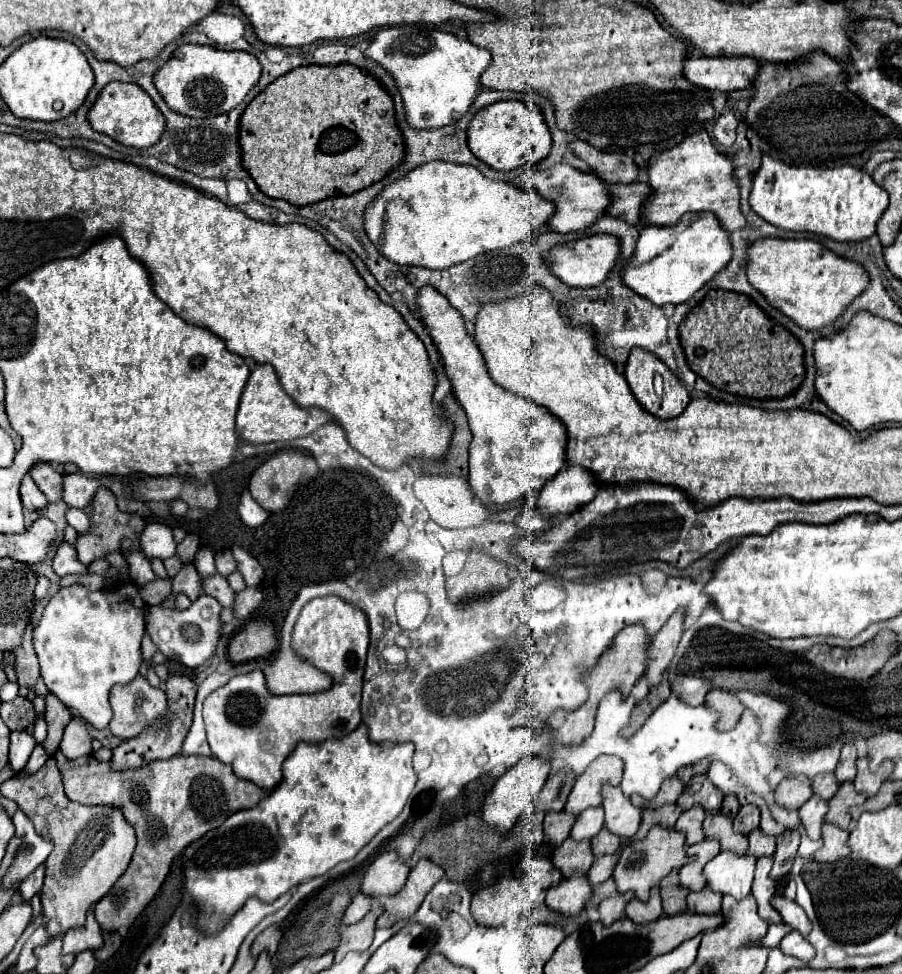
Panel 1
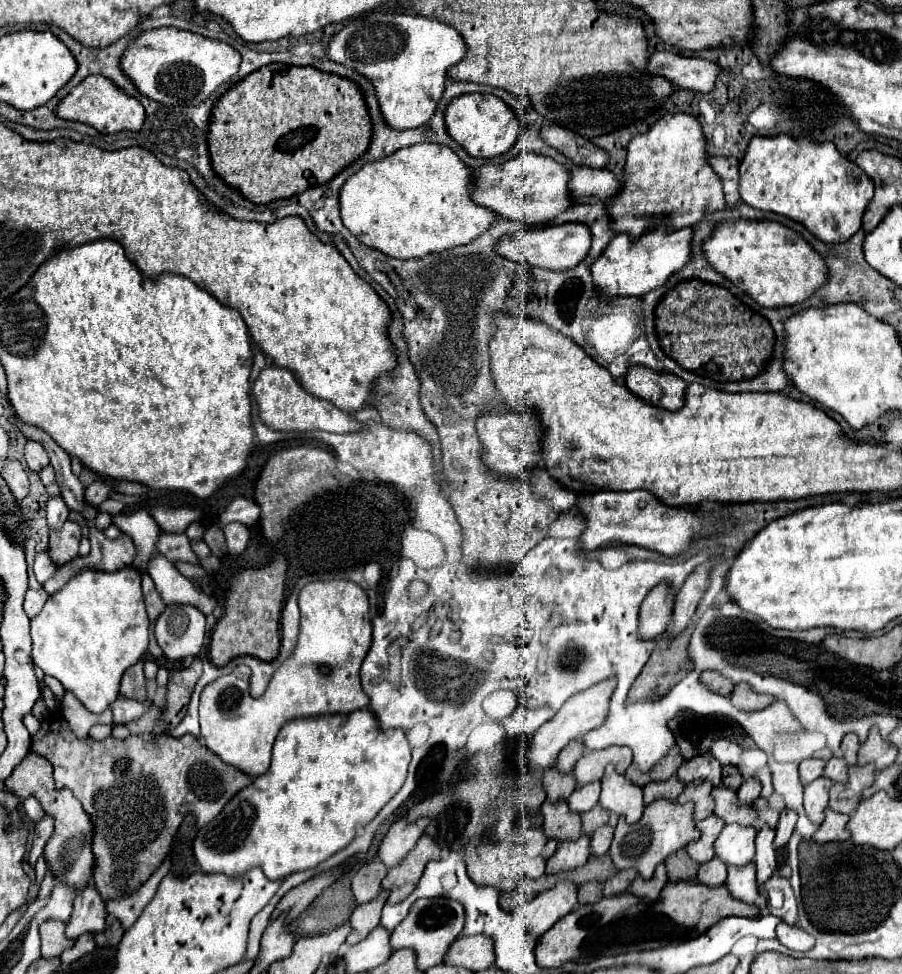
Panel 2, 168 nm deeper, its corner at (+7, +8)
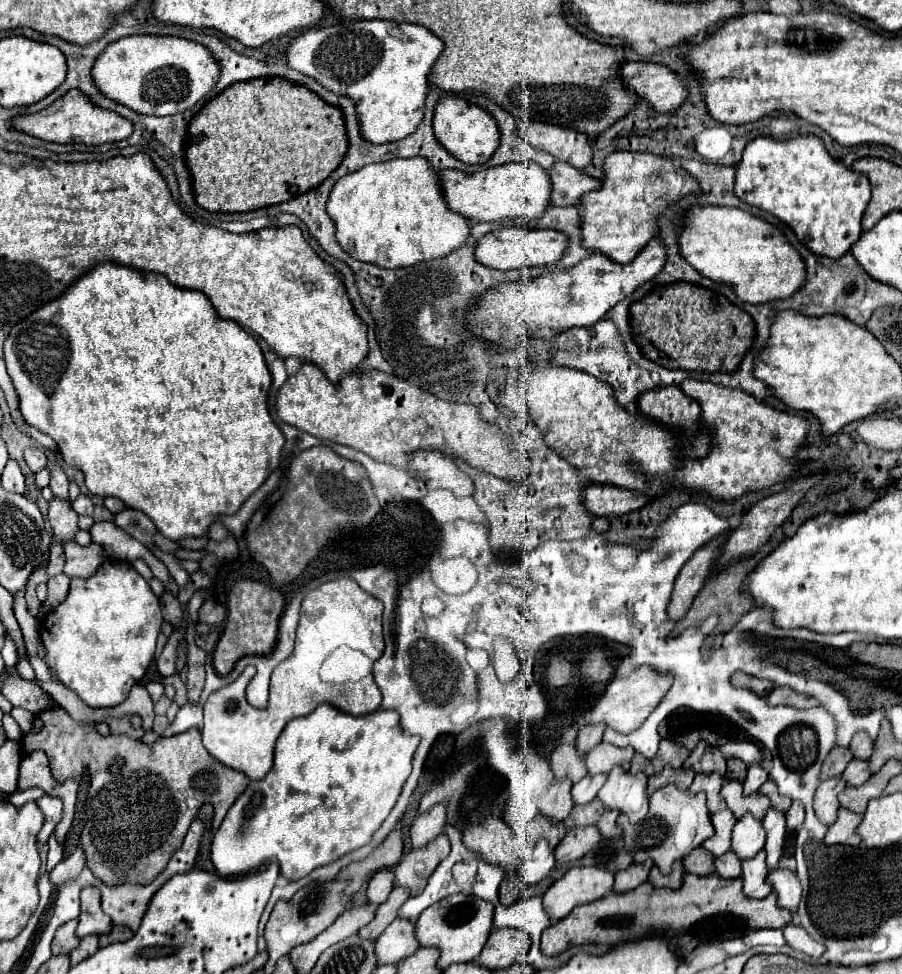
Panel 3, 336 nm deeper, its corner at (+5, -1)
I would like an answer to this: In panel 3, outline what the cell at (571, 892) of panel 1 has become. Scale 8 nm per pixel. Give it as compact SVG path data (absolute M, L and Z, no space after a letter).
M572 826L568 830L566 838L562 838L554 850L556 862L558 864L574 862L574 860L582 858L588 850L592 850L600 840L602 840L602 836L596 826L582 826L582 828Z

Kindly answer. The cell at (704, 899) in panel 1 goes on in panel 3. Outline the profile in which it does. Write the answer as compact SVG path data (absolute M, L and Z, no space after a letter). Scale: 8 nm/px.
M728 850L720 858L716 858L716 874L720 874L722 878L738 878L740 866L742 866L742 862L740 862L740 858L736 858L736 852L732 852L732 850Z

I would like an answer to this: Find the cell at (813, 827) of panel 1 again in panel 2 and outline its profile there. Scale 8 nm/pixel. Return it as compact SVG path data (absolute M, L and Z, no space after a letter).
M826 777L814 779L810 785L804 787L804 809L812 823L820 825L824 821L824 809L828 805L828 789L832 781Z

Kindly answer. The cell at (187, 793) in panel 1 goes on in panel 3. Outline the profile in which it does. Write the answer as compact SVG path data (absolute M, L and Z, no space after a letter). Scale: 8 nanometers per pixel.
M52 708L42 714L36 714L32 730L22 738L24 752L44 750L52 774L58 782L74 778L82 774L82 768L88 770L90 788L86 800L86 824L82 830L82 848L86 852L86 864L106 884L150 884L168 864L170 856L182 846L182 840L204 802L214 804L214 826L218 828L228 812L228 808L236 802L236 798L248 786L248 776L228 766L214 762L208 750L202 744L202 736L198 730L186 730L184 734L176 734L170 738L162 738L152 746L134 740L126 734L108 734L100 736L94 726L82 726L72 720L64 708Z

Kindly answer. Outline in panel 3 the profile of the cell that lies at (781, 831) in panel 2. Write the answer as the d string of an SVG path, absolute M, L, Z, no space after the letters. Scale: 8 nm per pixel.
M792 802L790 810L786 812L786 824L788 824L788 830L796 830L800 828L804 822L804 806L800 802Z

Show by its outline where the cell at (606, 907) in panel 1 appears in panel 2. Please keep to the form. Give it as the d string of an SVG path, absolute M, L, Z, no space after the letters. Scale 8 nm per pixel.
M626 869L626 871L618 871L614 877L610 877L604 883L604 895L606 897L614 897L616 893L626 893L626 889L630 887L630 883L634 881L636 871L634 869Z

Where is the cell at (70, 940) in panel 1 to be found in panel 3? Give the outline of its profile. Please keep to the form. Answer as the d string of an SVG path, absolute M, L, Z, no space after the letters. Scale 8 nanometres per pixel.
M88 886L82 890L82 912L76 928L76 936L84 938L88 934L110 934L112 920L100 908L100 890Z

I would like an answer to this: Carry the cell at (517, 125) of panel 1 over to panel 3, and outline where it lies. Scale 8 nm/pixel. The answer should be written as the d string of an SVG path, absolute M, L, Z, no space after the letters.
M444 96L434 106L432 122L436 140L458 160L466 164L484 164L500 144L500 132L496 120L476 104L470 104L458 96Z

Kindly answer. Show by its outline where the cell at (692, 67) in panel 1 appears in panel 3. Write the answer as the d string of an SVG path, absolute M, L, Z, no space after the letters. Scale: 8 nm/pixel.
M624 62L620 64L620 78L628 90L656 112L676 110L688 96L678 74L662 64Z

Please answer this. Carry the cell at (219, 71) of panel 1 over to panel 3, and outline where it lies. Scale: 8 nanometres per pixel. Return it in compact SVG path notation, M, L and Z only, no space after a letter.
M124 36L112 42L92 66L98 90L140 114L168 116L192 108L218 80L218 64L204 46L176 36Z

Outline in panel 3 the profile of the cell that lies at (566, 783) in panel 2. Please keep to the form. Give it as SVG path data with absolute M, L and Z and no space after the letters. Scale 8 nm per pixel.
M574 742L560 744L552 752L552 760L550 762L552 762L554 778L570 778L572 782L578 782L582 776L588 774L586 764L584 764L584 756L576 750Z

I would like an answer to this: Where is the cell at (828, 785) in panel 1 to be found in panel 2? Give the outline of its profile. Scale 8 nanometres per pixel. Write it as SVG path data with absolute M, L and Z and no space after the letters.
M832 757L830 761L826 761L822 775L830 777L830 781L834 781L834 783L842 783L842 781L846 781L846 769L848 767L842 757Z

